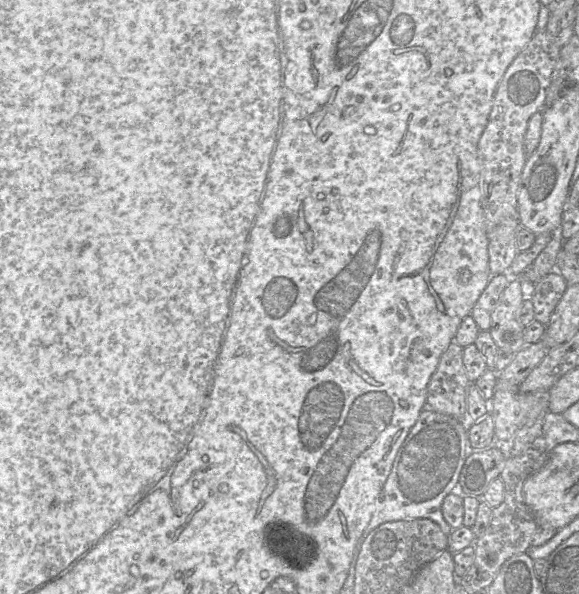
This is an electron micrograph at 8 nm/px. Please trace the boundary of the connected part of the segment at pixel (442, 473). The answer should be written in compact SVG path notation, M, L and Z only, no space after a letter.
M427 407L420 412L397 451L371 519L356 543L357 548L361 548L373 529L390 521L428 518L437 523L445 535L450 535L453 529L445 521L441 505L444 498L457 487L461 468L471 452L467 436L468 425L468 420L458 420Z

